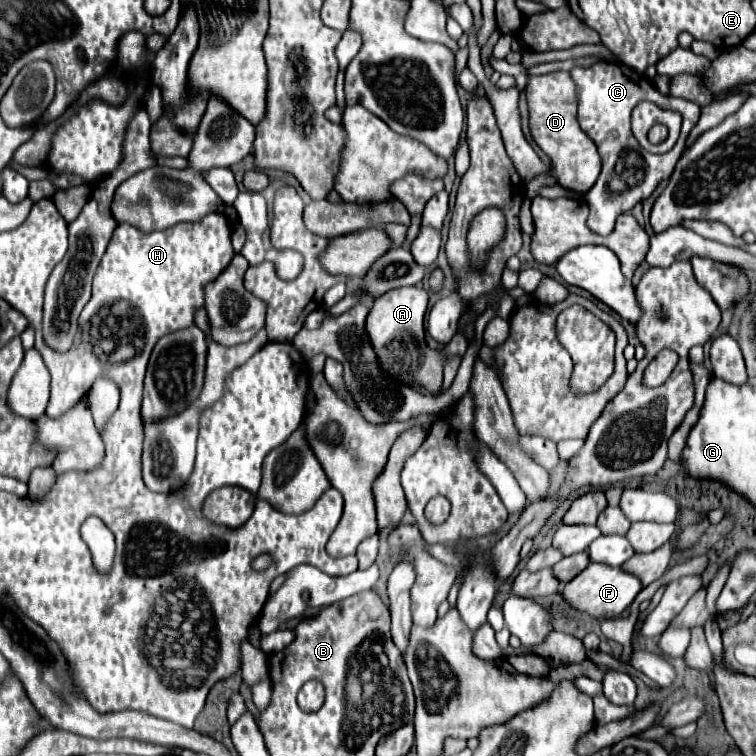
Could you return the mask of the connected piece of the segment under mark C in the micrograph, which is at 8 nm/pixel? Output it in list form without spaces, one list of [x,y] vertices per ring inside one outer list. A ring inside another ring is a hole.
[[[597,61],[589,67],[573,67],[571,77],[577,83],[579,125],[595,141],[603,161],[603,171],[599,179],[585,193],[585,201],[591,209],[587,223],[595,233],[609,235],[621,213],[631,211],[639,201],[645,201],[663,179],[671,177],[675,163],[679,161],[685,149],[685,141],[699,121],[699,105],[687,99],[661,95],[645,75],[639,75],[637,71],[619,61]],[[639,101],[654,102],[663,109],[679,111],[685,117],[685,121],[681,123],[681,137],[669,153],[651,155],[647,151],[641,151],[637,139],[631,133],[629,123],[631,111]]]

